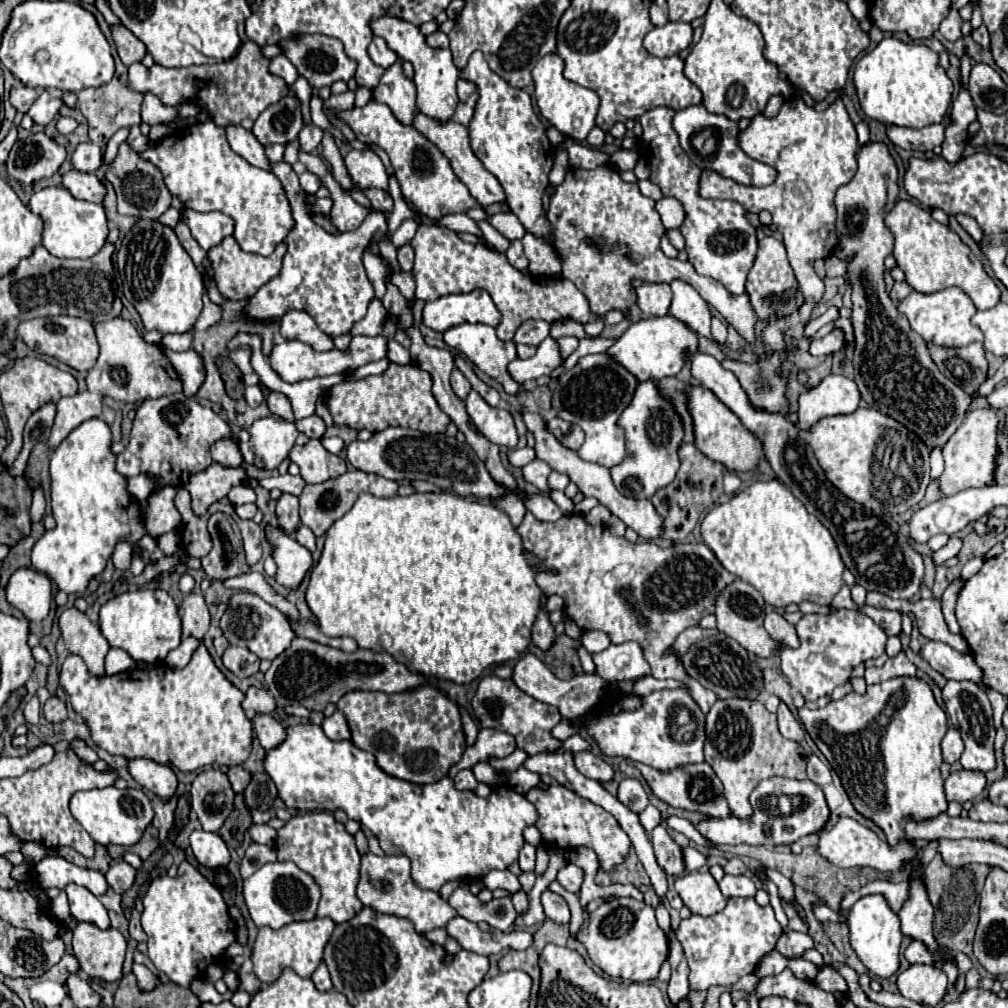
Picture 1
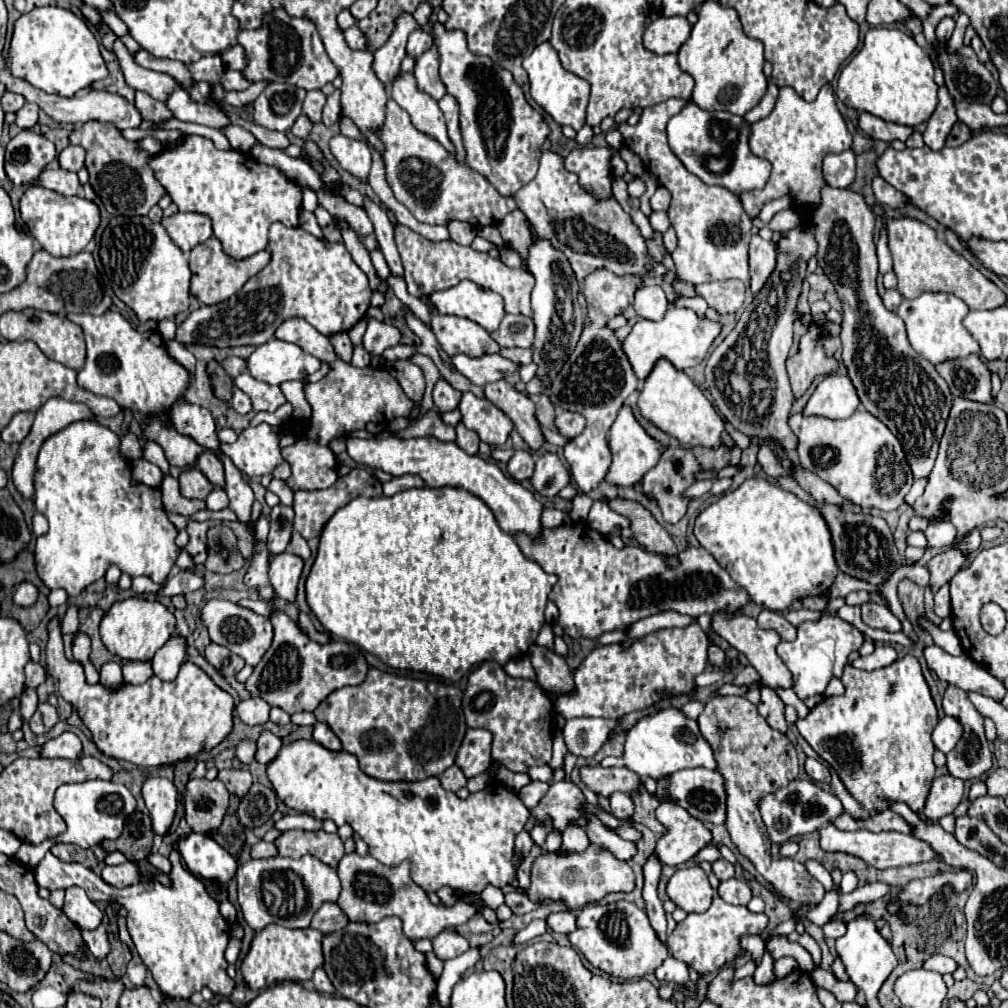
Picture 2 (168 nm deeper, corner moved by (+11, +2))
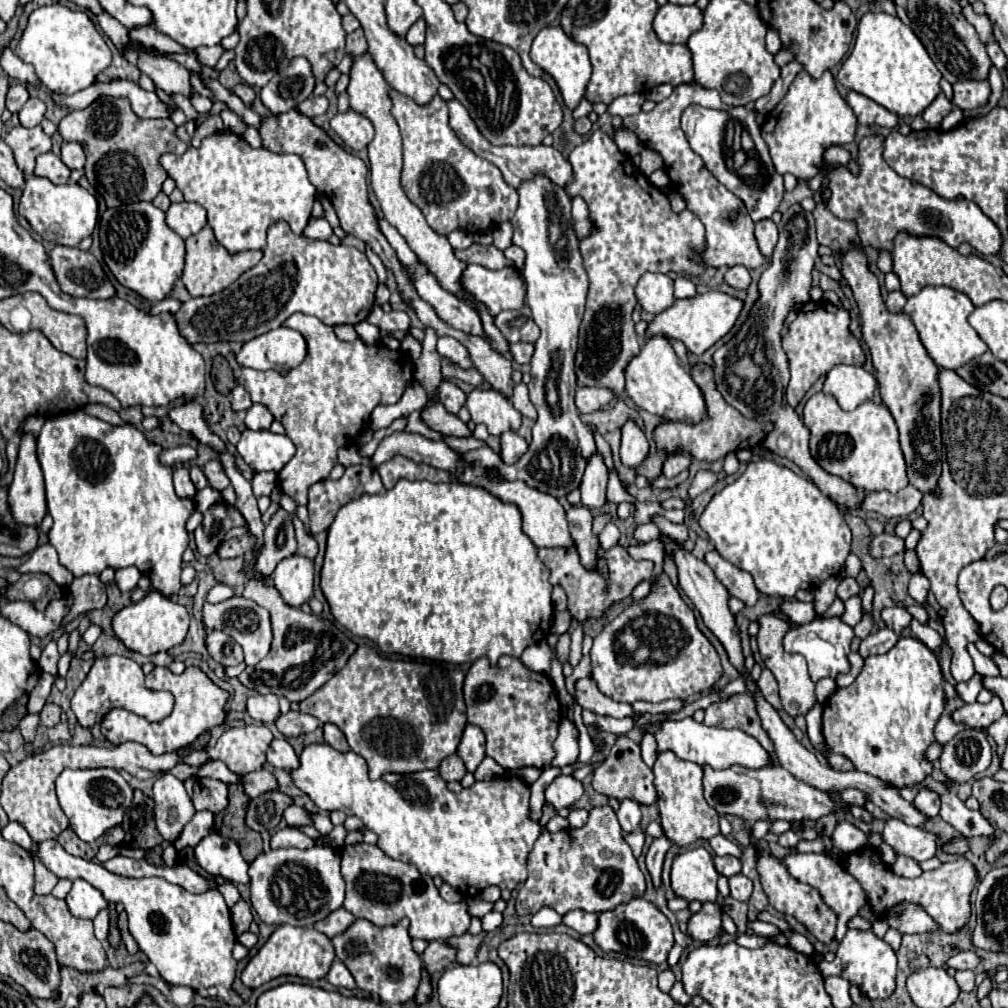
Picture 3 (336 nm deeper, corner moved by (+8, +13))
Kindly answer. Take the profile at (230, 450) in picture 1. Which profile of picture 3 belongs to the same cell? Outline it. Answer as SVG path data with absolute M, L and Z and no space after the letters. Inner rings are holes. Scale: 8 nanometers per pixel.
M216 458L210 460L210 462L204 466L204 474L206 474L210 486L216 488L216 490L220 490L220 492L222 492L226 486L230 486L230 480L228 480L228 476L226 476L224 470L222 470L220 460L216 460Z

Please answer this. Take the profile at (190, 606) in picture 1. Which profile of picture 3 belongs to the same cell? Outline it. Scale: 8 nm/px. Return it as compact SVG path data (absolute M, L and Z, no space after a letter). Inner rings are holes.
M74 410L74 412L68 412L68 414L62 414L62 416L56 416L56 418L48 418L46 424L42 426L40 430L40 436L38 436L38 462L42 466L42 472L44 472L44 480L46 480L46 502L48 502L48 512L50 516L54 518L54 526L50 528L48 532L48 542L56 548L58 552L58 562L68 568L76 578L78 576L84 576L84 574L94 574L98 576L104 568L126 568L126 566L136 566L142 574L148 574L148 578L152 580L152 586L160 592L164 592L166 596L174 596L178 594L178 590L182 588L182 582L180 582L180 572L182 572L182 554L184 550L188 548L188 532L184 528L188 516L194 512L194 502L190 498L178 498L174 494L174 486L172 486L172 468L168 466L162 466L158 462L158 454L160 454L160 446L148 442L144 438L144 434L140 430L136 430L134 426L130 424L124 424L124 426L112 426L100 418L94 418L94 416L88 416L84 414L82 410Z

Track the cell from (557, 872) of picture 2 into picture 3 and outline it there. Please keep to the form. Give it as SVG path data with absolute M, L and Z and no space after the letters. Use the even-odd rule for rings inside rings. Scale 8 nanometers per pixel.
M610 806L592 808L590 820L582 828L568 828L556 834L544 830L528 856L528 880L518 892L516 914L534 914L544 906L554 908L558 914L574 908L604 912L642 896L646 880L622 836L624 832Z

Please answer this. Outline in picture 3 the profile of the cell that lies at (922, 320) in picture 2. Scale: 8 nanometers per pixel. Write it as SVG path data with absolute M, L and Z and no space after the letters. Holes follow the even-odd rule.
M926 286L920 290L920 294L910 296L904 306L904 312L912 318L930 358L940 368L948 368L948 370L956 370L958 366L966 364L972 358L982 356L988 350L986 342L968 324L968 316L972 310L974 304L970 302L970 298L948 286Z

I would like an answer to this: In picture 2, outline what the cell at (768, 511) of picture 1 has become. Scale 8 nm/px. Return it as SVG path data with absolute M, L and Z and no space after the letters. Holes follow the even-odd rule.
M759 477L747 479L735 491L725 493L719 501L711 503L695 521L695 537L715 561L731 575L731 579L749 591L751 599L771 611L787 611L795 599L827 595L829 587L839 573L835 563L833 539L827 521L817 507L801 501L797 495Z

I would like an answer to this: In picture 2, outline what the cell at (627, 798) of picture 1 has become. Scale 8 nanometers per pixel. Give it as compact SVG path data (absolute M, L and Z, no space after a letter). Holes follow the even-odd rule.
M615 793L611 797L611 813L617 819L629 819L633 815L633 801L629 795L619 795Z

